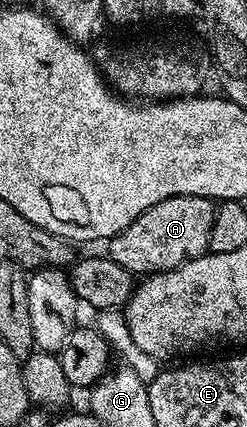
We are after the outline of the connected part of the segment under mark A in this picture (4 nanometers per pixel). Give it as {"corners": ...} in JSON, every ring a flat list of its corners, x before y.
{"corners":[[174,196,170,200,162,200,154,204,154,208,146,208,134,224,130,224,113,238,107,239,107,257,112,258,122,268,126,268,133,276,147,276,149,274,164,274,167,270,178,268,189,258,200,258,206,253,210,240,210,228,214,224,217,203,210,198,202,196]]}

